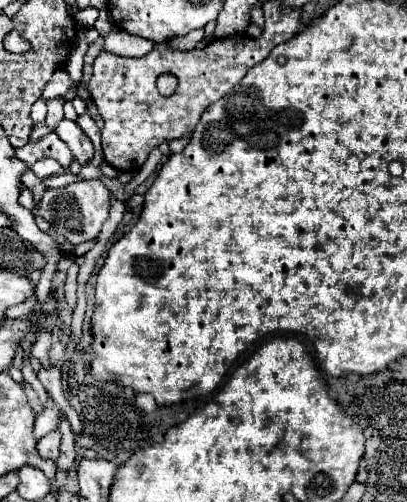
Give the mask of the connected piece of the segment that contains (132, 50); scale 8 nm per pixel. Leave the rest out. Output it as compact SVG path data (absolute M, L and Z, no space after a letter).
M112 29L106 35L104 51L106 53L114 53L114 55L122 55L122 57L144 57L154 47L156 47L154 41L146 41L142 37L134 37L130 33L122 31L122 29Z

